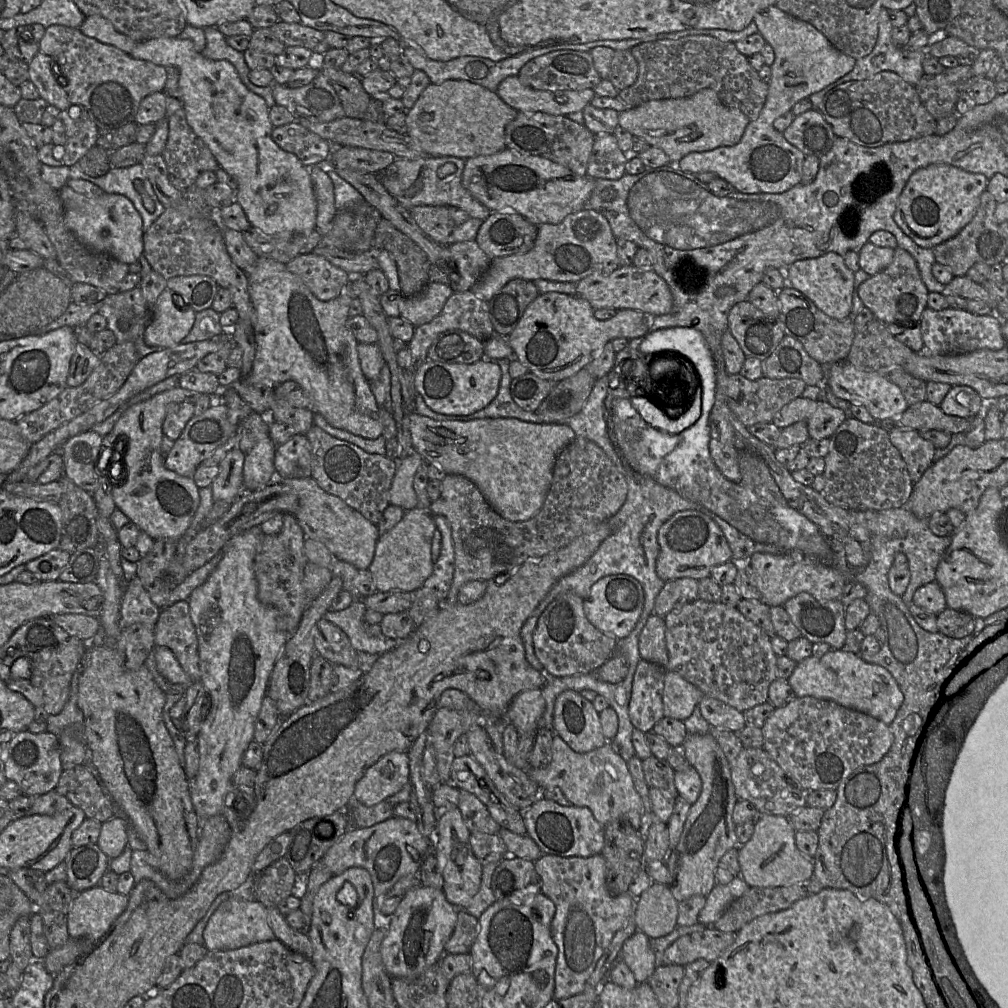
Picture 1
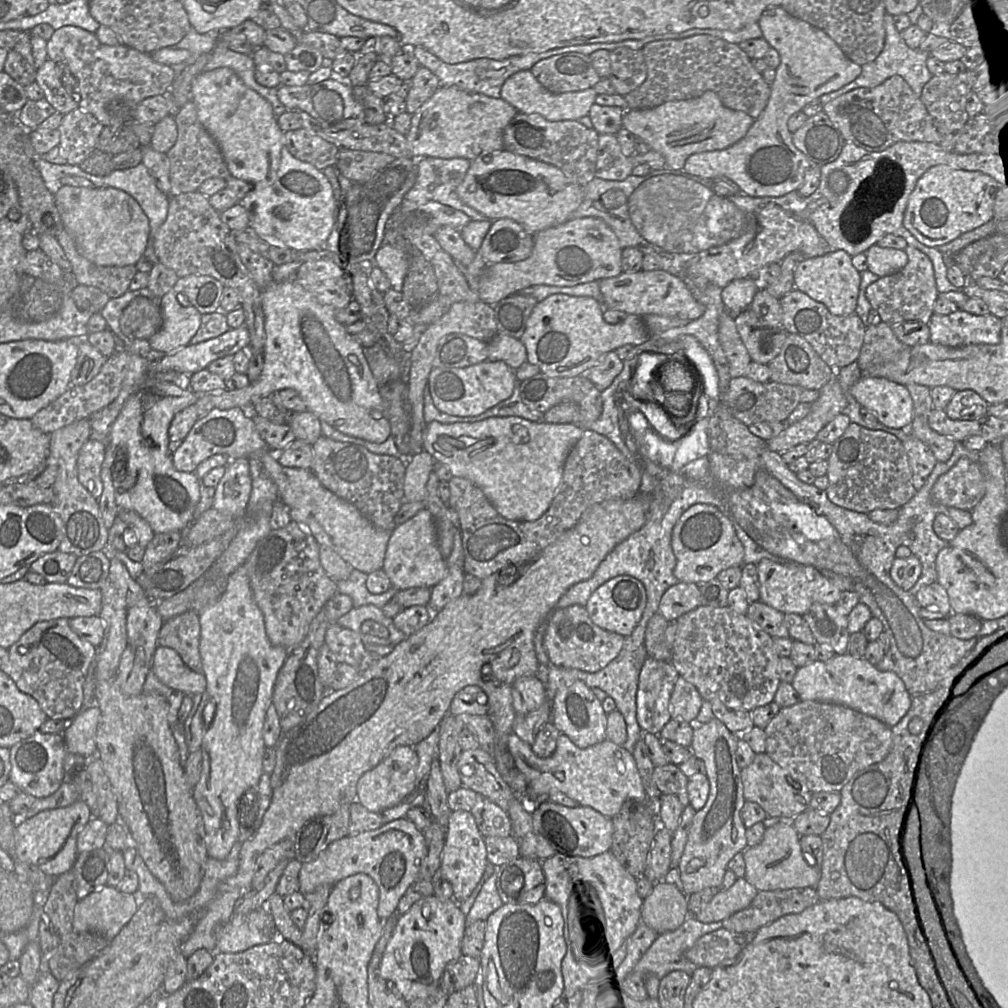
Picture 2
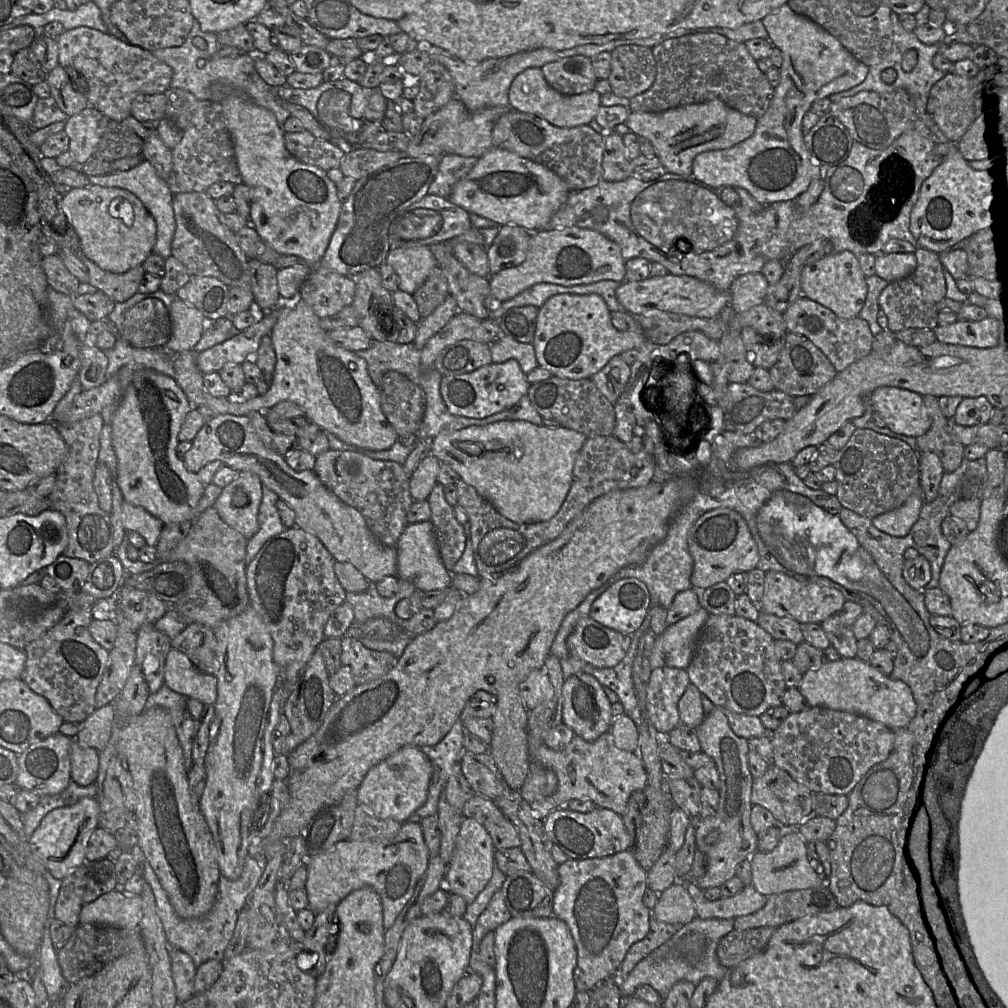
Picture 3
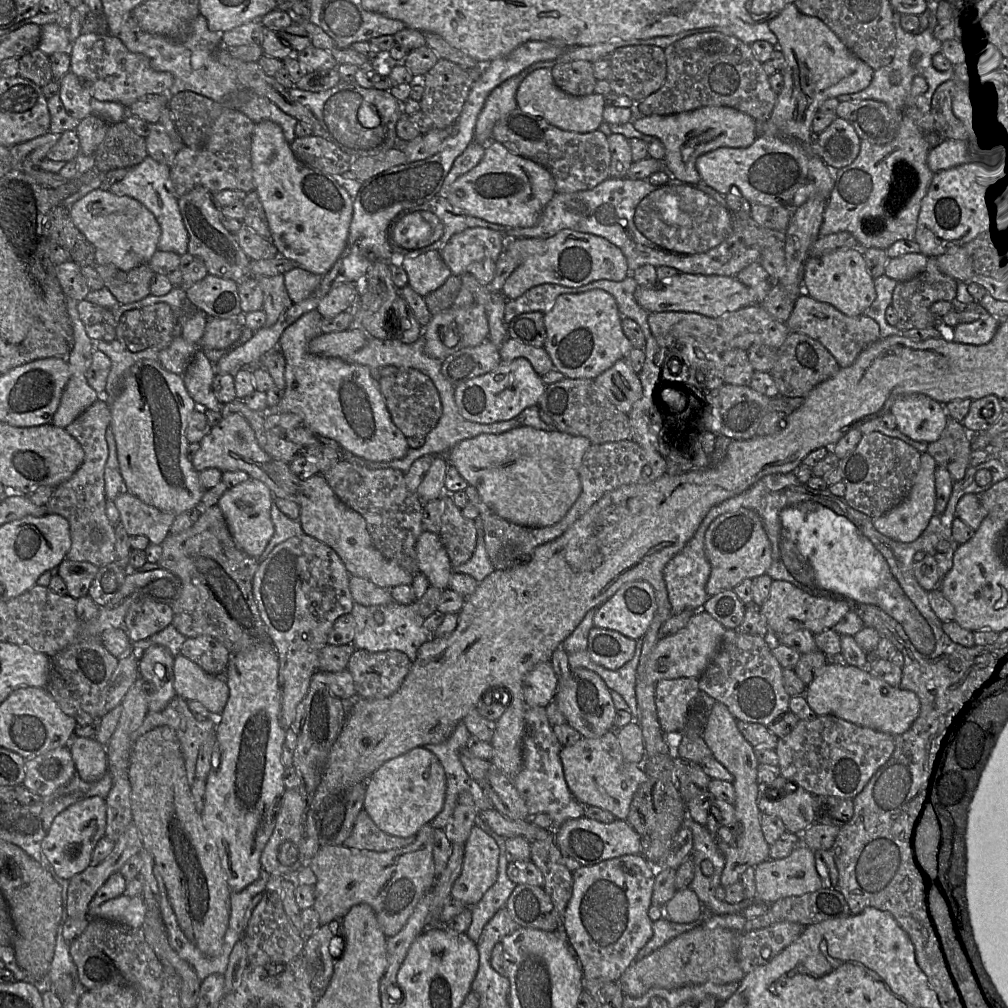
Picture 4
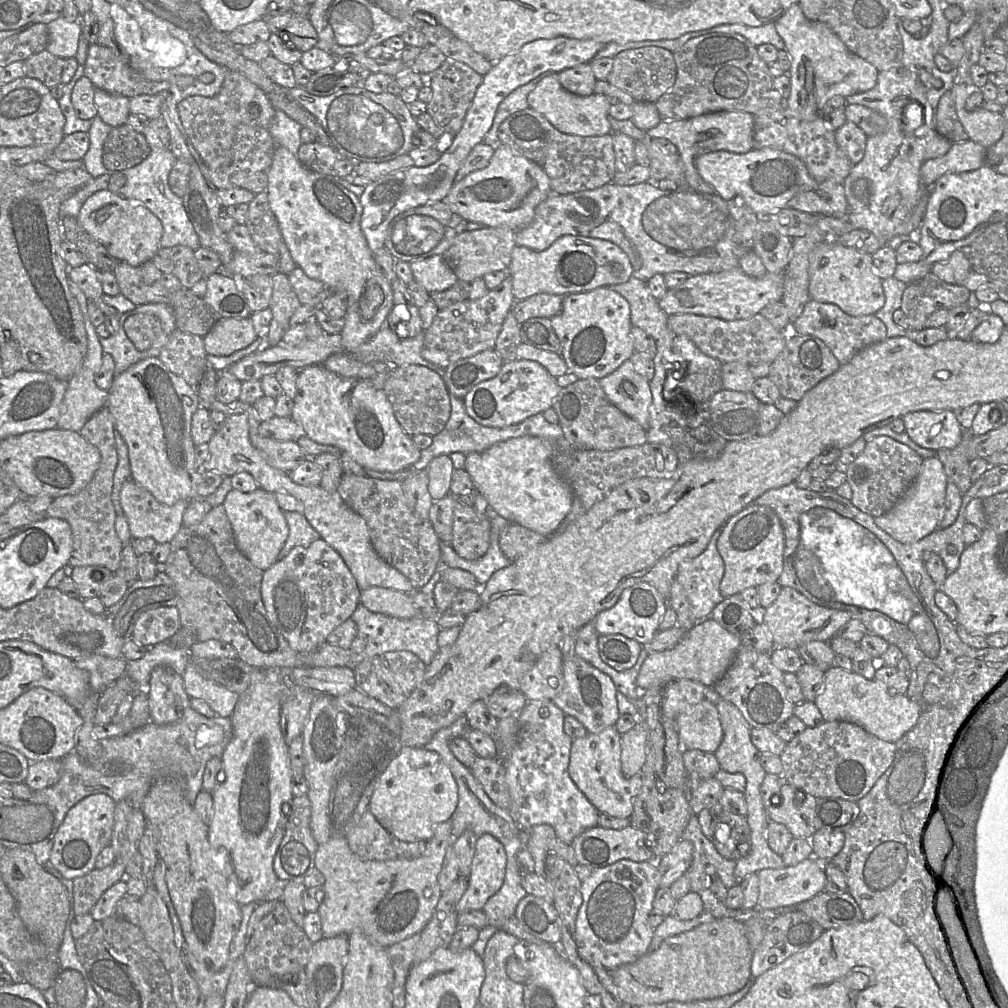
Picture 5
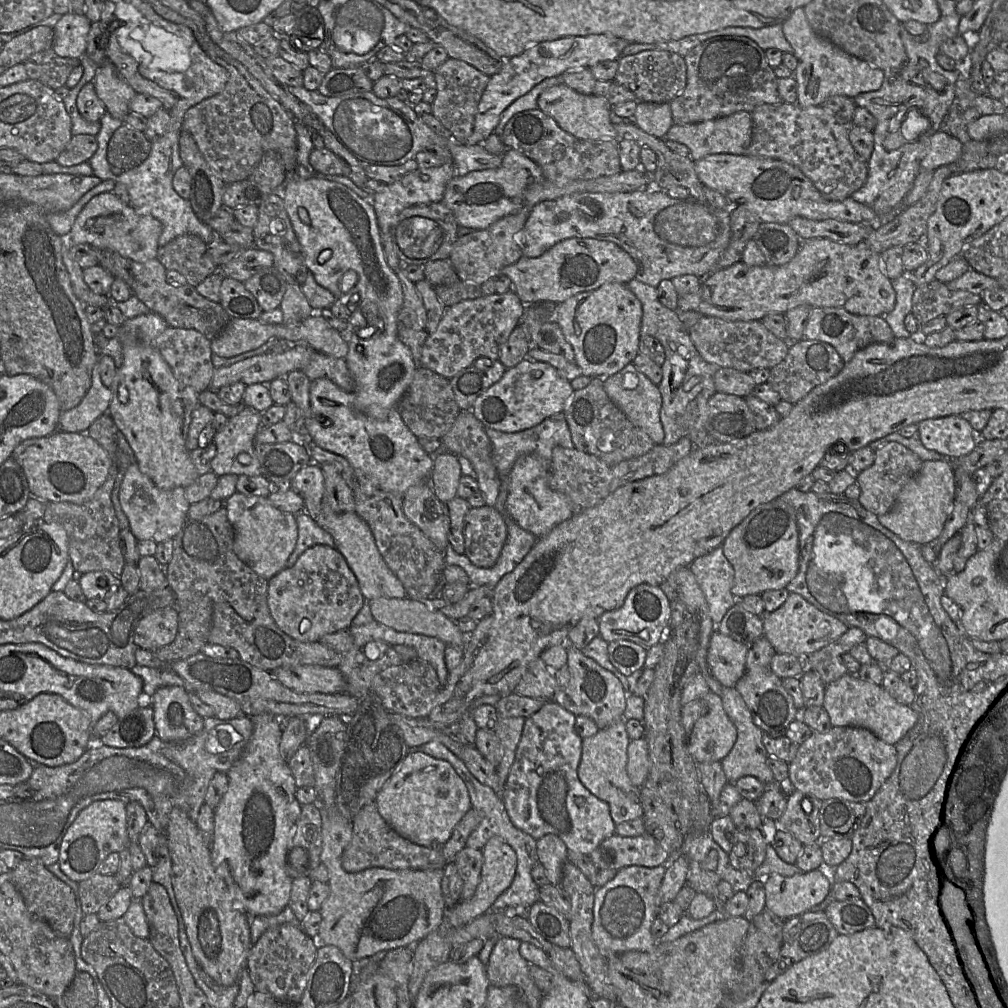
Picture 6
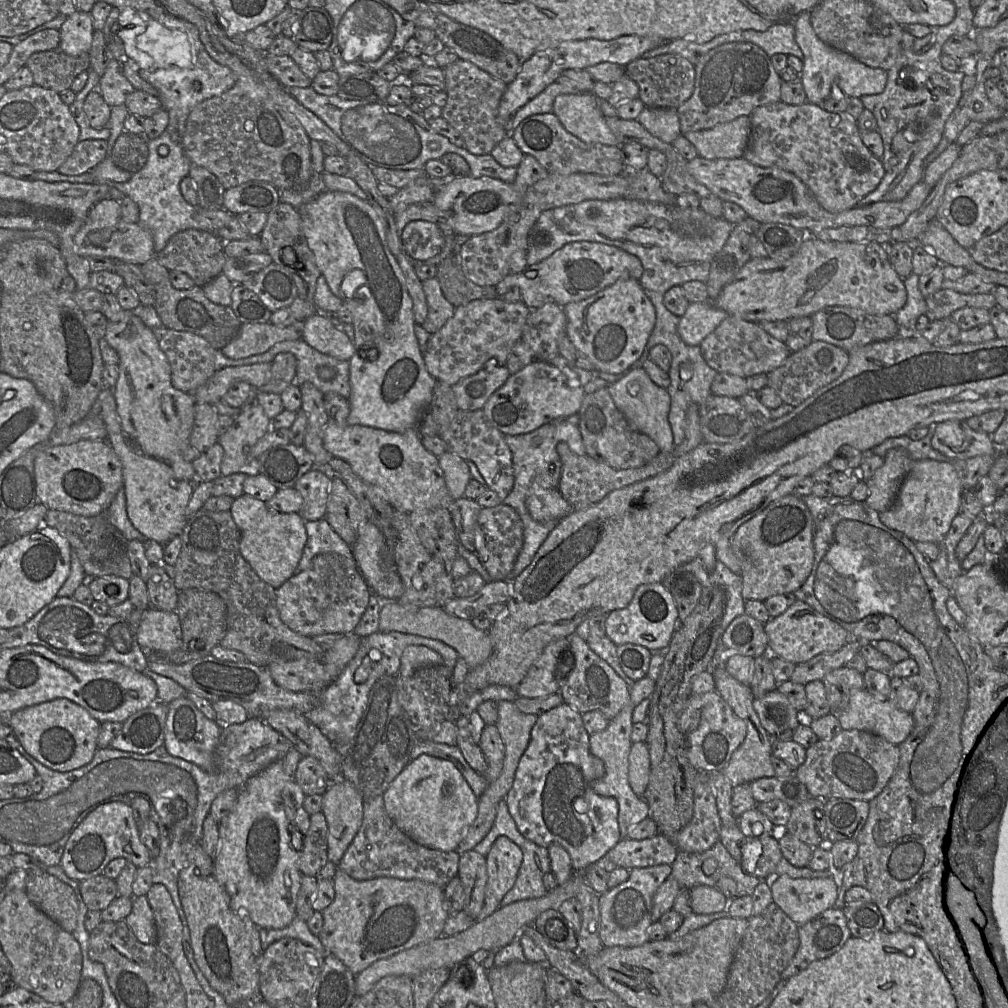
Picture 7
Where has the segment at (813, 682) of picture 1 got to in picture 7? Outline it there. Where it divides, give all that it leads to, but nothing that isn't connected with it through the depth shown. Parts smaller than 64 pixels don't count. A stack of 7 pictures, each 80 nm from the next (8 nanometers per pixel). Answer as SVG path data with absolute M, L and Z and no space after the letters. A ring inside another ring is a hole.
M864 689L853 690L847 707L838 715L844 730L874 733L899 745L913 728L912 713L897 708L889 698L878 698Z

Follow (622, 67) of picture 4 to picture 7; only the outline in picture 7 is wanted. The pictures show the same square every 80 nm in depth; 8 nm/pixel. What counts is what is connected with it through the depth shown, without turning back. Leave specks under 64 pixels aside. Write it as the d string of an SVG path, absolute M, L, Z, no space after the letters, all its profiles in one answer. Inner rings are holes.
M665 53L654 57L640 57L625 66L625 75L639 87L640 99L646 107L677 109L694 91L695 67L679 54Z

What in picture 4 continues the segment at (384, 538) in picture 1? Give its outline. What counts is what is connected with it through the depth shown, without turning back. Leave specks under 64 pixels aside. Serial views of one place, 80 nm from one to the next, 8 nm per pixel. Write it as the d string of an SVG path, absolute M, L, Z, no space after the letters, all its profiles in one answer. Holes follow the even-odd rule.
M423 531L417 539L416 552L420 573L427 577L430 586L449 588L452 565L439 535Z

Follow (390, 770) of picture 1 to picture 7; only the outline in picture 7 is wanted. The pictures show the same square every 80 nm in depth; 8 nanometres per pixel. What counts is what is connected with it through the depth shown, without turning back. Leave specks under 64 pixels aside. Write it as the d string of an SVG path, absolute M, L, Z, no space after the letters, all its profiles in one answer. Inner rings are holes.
M420 755L410 760L383 793L387 814L415 842L432 849L456 851L478 813L479 798L449 760Z

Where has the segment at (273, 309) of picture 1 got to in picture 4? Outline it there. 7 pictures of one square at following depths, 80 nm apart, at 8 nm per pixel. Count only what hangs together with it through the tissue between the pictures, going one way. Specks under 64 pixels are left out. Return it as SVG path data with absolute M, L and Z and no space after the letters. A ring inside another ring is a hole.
M317 310L310 311L282 333L278 348L286 362L286 386L282 399L266 413L298 414L313 432L335 440L344 450L369 461L403 458L410 449L407 437L392 421L379 382L371 376L369 368L309 352L309 342L321 334L321 318ZM199 350L183 374L185 387L198 407L216 412L223 410L224 403L214 395L212 389L214 374L211 361Z

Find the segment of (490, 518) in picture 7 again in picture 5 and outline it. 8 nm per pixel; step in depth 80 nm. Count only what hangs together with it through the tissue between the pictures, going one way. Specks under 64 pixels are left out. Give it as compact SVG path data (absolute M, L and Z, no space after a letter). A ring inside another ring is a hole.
M455 501L451 547L460 557L467 560L481 558L490 546L490 531L487 515Z

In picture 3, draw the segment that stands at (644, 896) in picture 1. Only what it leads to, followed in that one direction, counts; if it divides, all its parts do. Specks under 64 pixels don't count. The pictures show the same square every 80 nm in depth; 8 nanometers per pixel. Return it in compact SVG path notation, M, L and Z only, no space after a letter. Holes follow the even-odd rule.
M674 883L660 893L651 916L668 924L687 924L695 919L696 907L687 885Z

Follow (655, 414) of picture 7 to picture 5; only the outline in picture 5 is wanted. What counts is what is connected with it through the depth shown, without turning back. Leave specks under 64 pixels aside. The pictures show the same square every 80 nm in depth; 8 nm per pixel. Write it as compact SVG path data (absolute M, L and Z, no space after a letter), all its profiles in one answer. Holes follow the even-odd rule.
M630 360L599 379L608 399L622 412L637 421L645 430L649 426L652 404L650 383L638 374Z

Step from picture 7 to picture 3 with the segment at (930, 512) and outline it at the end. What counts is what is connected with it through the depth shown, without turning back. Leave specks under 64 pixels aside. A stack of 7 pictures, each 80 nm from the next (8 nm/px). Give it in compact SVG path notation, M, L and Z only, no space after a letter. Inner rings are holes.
M918 488L900 507L874 517L872 523L886 534L905 537L917 522L924 503L924 493Z

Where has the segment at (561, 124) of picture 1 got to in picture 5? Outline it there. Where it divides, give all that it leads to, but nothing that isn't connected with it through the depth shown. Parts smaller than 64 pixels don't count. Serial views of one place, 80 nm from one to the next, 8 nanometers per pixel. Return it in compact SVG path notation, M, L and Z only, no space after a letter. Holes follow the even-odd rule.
M531 108L513 113L498 129L500 144L509 146L515 154L535 162L546 172L554 194L593 190L612 182L616 175L612 137L613 133L602 136L562 133Z

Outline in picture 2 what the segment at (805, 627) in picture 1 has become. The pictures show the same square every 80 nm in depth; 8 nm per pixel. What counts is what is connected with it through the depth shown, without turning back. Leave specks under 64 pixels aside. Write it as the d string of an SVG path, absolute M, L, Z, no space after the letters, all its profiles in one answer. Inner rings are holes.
M815 603L802 615L818 644L830 645L836 654L846 654L849 642L848 618L842 615L836 605Z

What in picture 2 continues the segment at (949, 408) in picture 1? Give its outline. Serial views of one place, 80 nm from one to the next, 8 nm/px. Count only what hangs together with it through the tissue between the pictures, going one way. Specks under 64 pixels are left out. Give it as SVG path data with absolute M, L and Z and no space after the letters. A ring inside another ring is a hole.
M960 390L951 398L945 413L953 420L980 420L986 417L989 404L973 390Z

